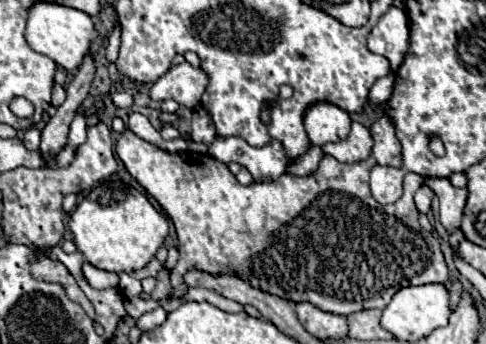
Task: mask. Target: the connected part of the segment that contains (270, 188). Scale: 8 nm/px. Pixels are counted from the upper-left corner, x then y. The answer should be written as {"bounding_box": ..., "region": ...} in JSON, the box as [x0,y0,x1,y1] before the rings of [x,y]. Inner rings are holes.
{"bounding_box":[116,115,448,315],"region":[[[384,115],[372,125],[370,133],[374,137],[374,149],[372,155],[362,163],[348,165],[336,161],[330,155],[324,155],[318,171],[308,177],[284,173],[276,181],[240,185],[230,169],[210,155],[200,155],[194,151],[168,153],[126,129],[116,143],[116,153],[120,161],[126,165],[128,173],[162,205],[176,227],[180,259],[170,271],[172,297],[186,295],[188,287],[184,283],[184,275],[194,269],[206,271],[210,275],[234,273],[242,281],[252,283],[252,287],[256,289],[294,303],[308,301],[314,307],[334,315],[350,315],[362,309],[384,309],[398,289],[412,285],[412,275],[414,285],[446,285],[448,265],[440,251],[440,243],[436,241],[436,237],[432,237],[432,233],[422,231],[418,223],[414,193],[422,185],[422,177],[416,173],[408,173],[404,179],[404,195],[392,205],[380,205],[370,193],[368,173],[374,165],[402,167],[402,145],[398,145],[392,121]],[[266,251],[272,251],[272,257],[260,257]]]}

